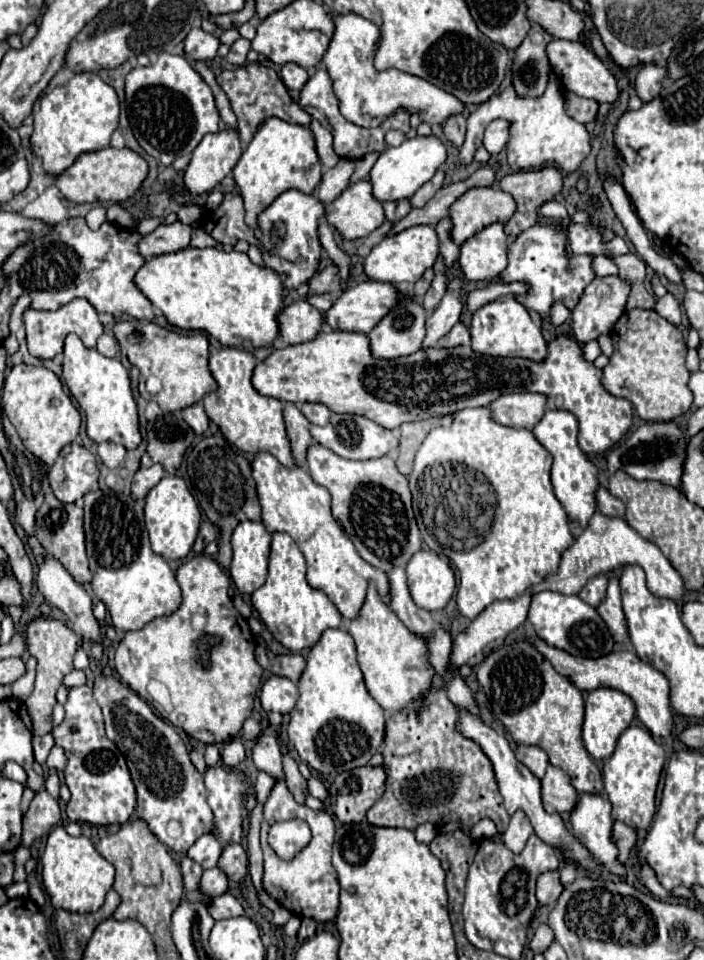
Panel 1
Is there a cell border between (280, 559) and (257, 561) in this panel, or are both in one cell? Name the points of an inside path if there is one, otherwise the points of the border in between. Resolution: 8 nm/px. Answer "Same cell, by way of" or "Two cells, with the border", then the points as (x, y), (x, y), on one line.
Two cells, with the border (248, 599), (255, 590), (261, 588), (266, 582), (272, 533)

